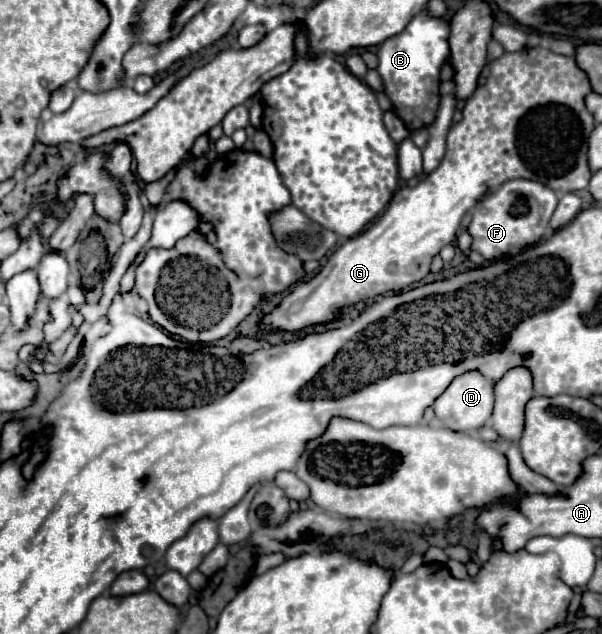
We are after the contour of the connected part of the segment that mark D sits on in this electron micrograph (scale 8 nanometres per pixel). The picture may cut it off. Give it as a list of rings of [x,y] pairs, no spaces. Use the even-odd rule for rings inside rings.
[[[466,372],[458,376],[448,390],[434,402],[434,412],[436,418],[448,428],[448,430],[480,430],[486,420],[492,416],[494,408],[494,392],[492,392],[492,382],[486,380],[480,372]]]

